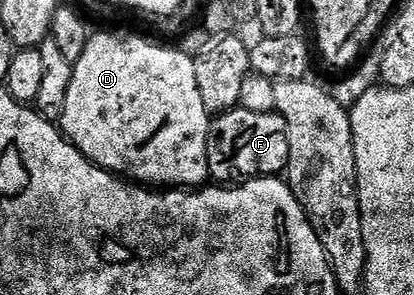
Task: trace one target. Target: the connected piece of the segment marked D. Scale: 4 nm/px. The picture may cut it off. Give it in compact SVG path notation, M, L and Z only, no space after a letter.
M96 30L86 42L86 50L82 50L82 58L78 58L73 63L70 90L66 90L66 102L58 117L58 127L86 158L90 158L95 164L108 169L113 174L119 174L141 186L159 186L164 190L183 186L185 189L195 190L207 185L210 180L210 158L206 158L206 142L212 121L213 117L206 110L206 102L202 102L202 93L198 91L198 77L194 75L194 59L184 51L183 47L171 48L168 44L155 44L144 36L123 36L120 32Z

